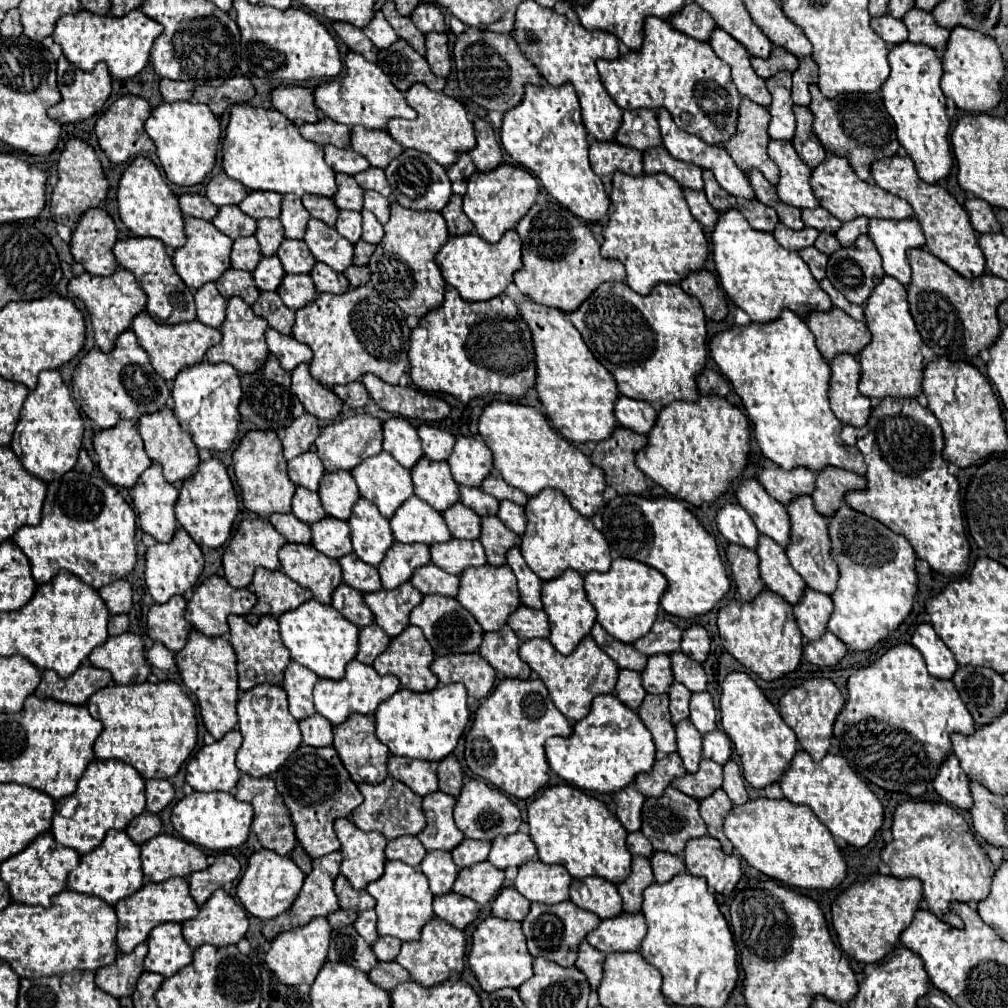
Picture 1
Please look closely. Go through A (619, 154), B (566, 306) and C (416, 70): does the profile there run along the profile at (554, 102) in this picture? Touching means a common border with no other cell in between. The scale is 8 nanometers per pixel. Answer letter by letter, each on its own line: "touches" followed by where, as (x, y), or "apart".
A: touches (590, 163)
B: touches (569, 210)
C: apart

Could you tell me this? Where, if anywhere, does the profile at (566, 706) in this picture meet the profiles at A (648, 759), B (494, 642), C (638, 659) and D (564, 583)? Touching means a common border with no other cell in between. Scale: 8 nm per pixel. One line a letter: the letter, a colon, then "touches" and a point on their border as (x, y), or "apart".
A: touches (591, 704)
B: touches (522, 659)
C: touches (604, 651)
D: touches (560, 652)

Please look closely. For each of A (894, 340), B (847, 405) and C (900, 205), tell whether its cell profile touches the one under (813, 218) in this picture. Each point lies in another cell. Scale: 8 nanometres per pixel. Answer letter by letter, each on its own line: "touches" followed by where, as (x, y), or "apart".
A: apart
B: apart
C: touches (831, 214)

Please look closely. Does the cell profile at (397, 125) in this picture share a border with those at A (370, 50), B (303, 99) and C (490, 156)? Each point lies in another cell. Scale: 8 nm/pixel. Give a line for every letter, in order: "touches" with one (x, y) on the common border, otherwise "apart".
A: apart
B: apart
C: touches (475, 136)

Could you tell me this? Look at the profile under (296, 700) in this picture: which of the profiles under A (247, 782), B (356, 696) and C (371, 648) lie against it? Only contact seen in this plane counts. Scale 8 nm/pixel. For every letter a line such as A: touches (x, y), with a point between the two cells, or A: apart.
A: apart
B: touches (312, 695)
C: apart

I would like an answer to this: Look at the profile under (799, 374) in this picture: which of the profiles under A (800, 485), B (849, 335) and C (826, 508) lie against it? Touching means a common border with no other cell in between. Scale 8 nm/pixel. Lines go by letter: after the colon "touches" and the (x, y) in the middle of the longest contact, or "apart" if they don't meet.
A: touches (793, 468)
B: touches (815, 341)
C: touches (843, 469)

